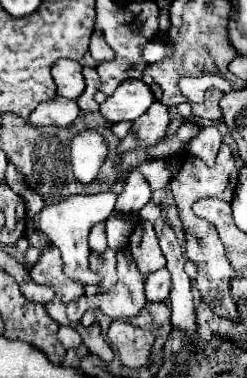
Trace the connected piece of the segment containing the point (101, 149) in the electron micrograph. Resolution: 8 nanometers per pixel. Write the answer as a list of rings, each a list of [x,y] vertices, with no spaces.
[[[85,129],[71,139],[71,165],[73,175],[81,183],[97,177],[103,159],[107,157],[107,141],[101,131]]]

